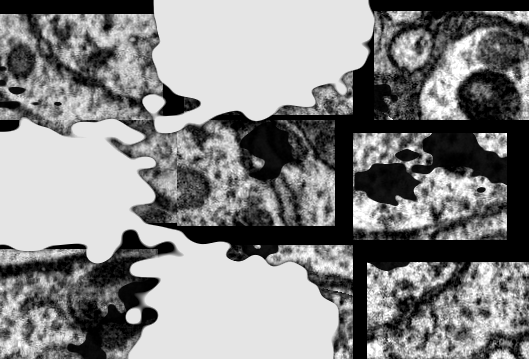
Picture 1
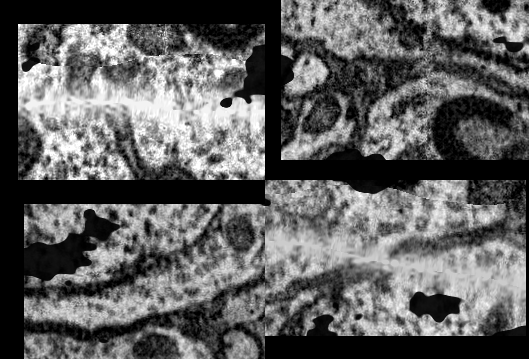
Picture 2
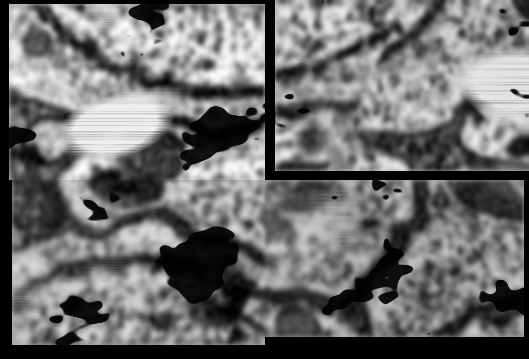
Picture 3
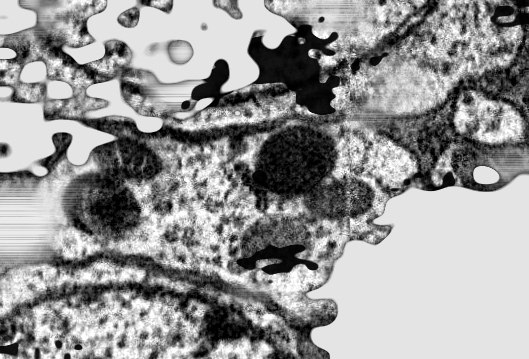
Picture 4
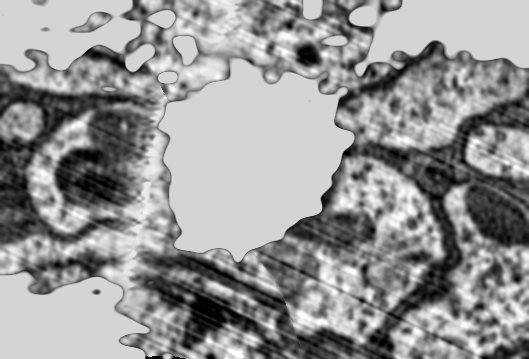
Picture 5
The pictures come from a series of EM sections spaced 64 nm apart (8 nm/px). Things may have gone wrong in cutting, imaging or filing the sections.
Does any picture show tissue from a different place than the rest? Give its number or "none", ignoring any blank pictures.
none

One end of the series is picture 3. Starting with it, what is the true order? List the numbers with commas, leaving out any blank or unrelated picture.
3, 5, 4, 1, 2

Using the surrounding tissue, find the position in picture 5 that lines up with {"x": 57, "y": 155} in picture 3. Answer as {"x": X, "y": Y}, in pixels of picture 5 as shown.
{"x": 32, "y": 139}

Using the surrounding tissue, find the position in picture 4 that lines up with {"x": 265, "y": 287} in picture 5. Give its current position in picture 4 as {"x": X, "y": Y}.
{"x": 279, "y": 297}

